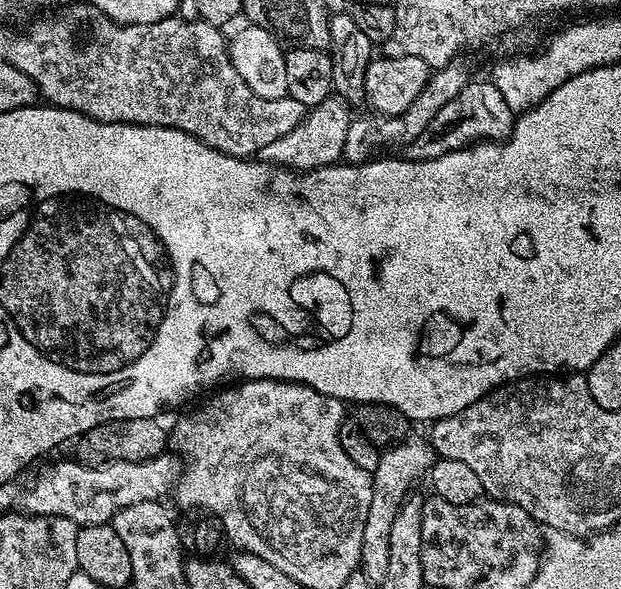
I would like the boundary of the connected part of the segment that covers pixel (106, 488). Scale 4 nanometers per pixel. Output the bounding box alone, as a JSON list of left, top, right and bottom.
[22,451,182,527]

